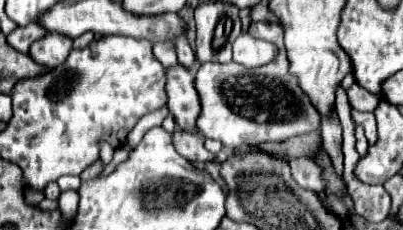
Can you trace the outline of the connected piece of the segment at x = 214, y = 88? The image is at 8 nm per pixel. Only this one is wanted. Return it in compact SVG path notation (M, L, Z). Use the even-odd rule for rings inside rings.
M251 23L251 35L271 41L279 47L279 55L273 63L257 69L247 69L237 63L201 63L195 79L197 91L201 95L201 115L197 129L205 137L221 141L229 151L245 149L265 141L287 141L289 137L317 131L321 125L321 115L317 109L313 109L309 97L301 93L297 77L289 73L281 25Z

